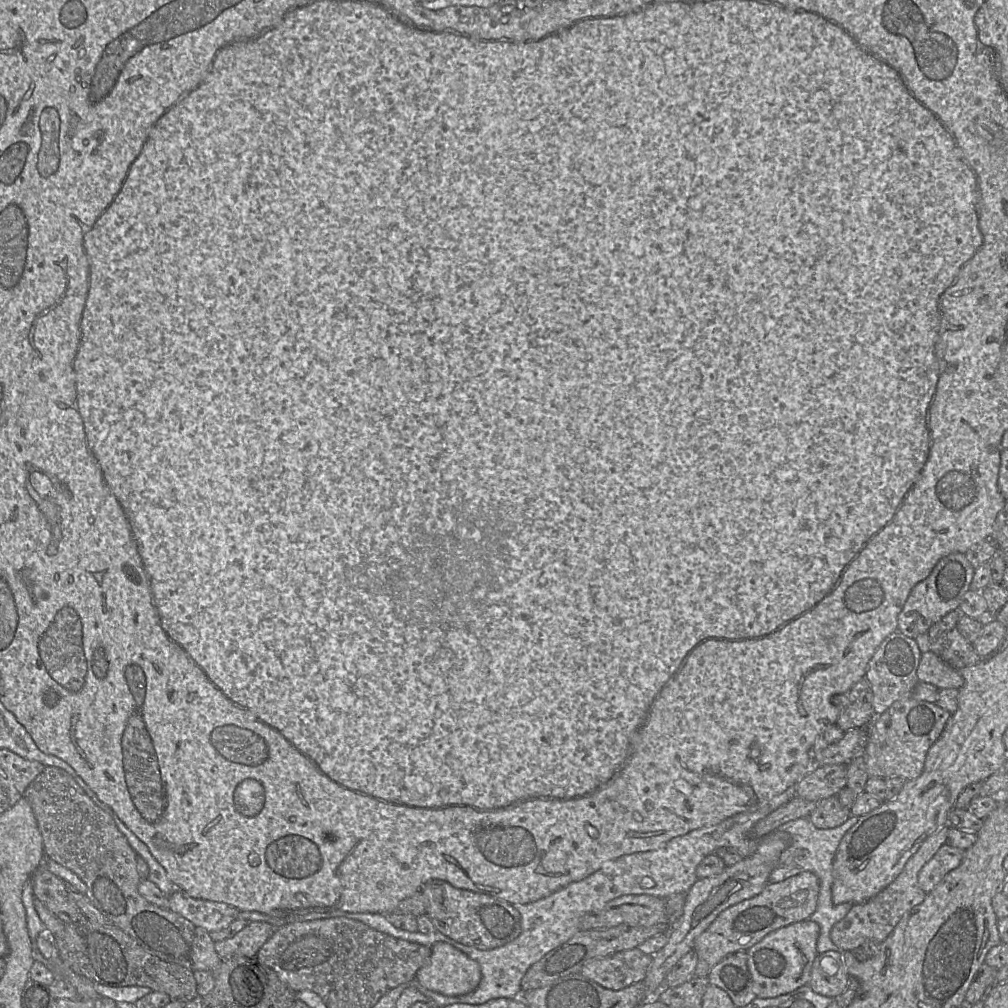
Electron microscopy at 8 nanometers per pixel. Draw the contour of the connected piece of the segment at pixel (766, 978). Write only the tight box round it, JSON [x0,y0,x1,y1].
[746,919,820,997]

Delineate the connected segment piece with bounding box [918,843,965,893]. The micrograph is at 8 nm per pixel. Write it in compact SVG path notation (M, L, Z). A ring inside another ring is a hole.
M942 845L935 855L921 868L918 874L918 885L929 893L951 870L960 865L964 858L965 850Z

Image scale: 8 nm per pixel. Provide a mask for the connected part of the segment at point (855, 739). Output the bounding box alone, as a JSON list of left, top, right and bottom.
[814,728,868,765]

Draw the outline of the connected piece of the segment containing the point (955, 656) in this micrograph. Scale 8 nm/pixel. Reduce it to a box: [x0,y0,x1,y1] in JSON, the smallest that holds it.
[927,610,981,670]

